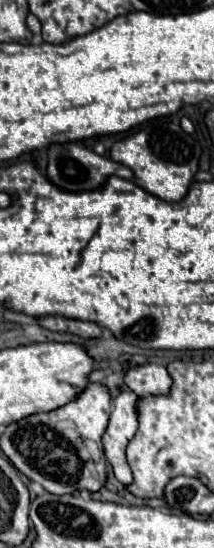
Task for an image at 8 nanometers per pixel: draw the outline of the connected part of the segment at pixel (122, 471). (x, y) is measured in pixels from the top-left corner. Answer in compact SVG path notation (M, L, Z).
M133 391L121 393L113 403L113 411L111 411L111 417L109 417L109 427L103 435L105 457L113 465L115 477L123 485L129 485L133 481L131 479L131 469L125 461L125 447L139 429L137 403L139 403L139 397Z

